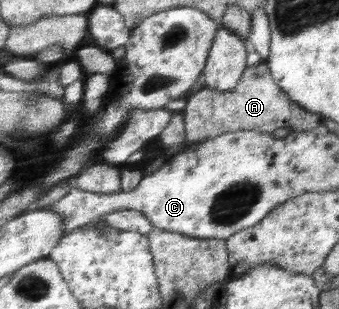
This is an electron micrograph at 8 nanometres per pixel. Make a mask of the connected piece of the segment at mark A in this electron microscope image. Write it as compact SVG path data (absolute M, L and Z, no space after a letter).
M266 61L255 67L247 67L238 80L238 84L226 92L204 87L204 76L197 80L187 96L186 107L182 110L185 122L185 134L188 145L196 145L213 140L226 132L238 130L258 130L272 134L278 127L287 127L289 131L302 131L316 128L320 114L302 108L289 97L274 81L272 71Z

